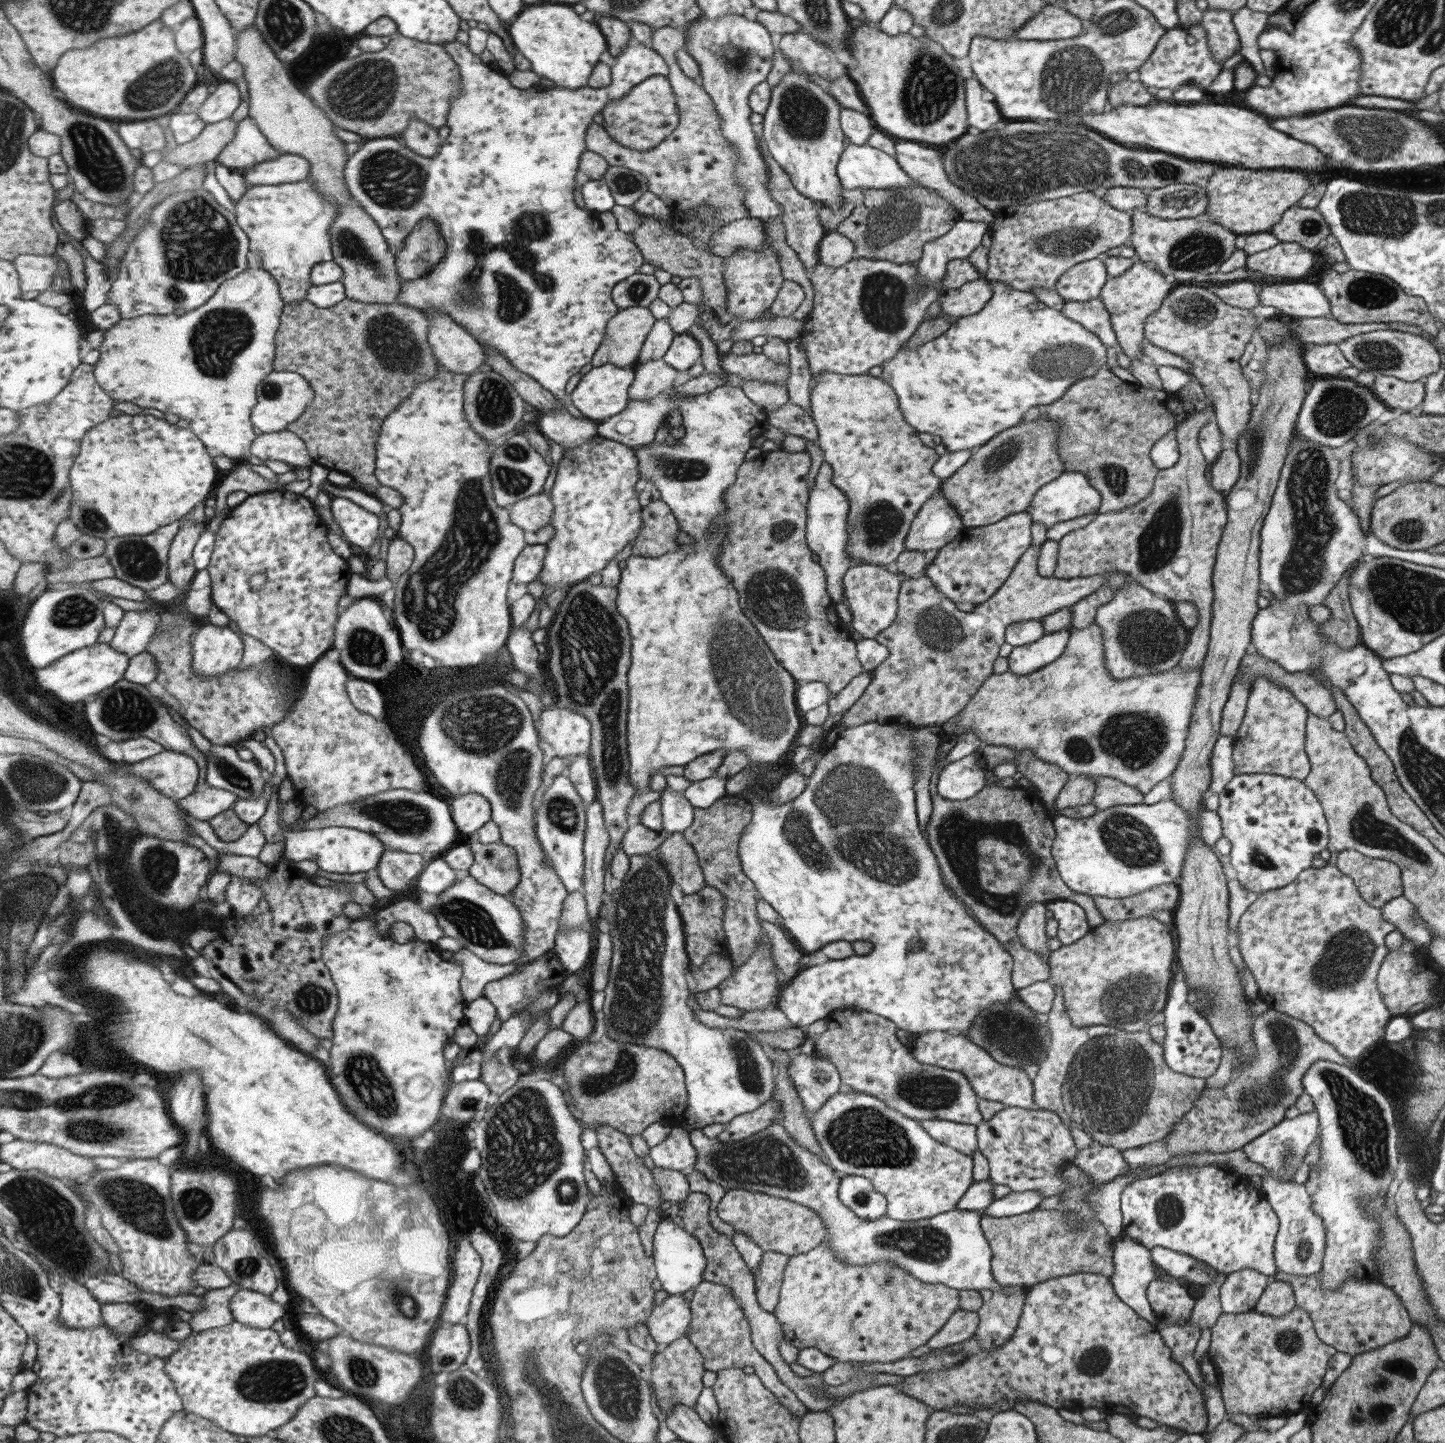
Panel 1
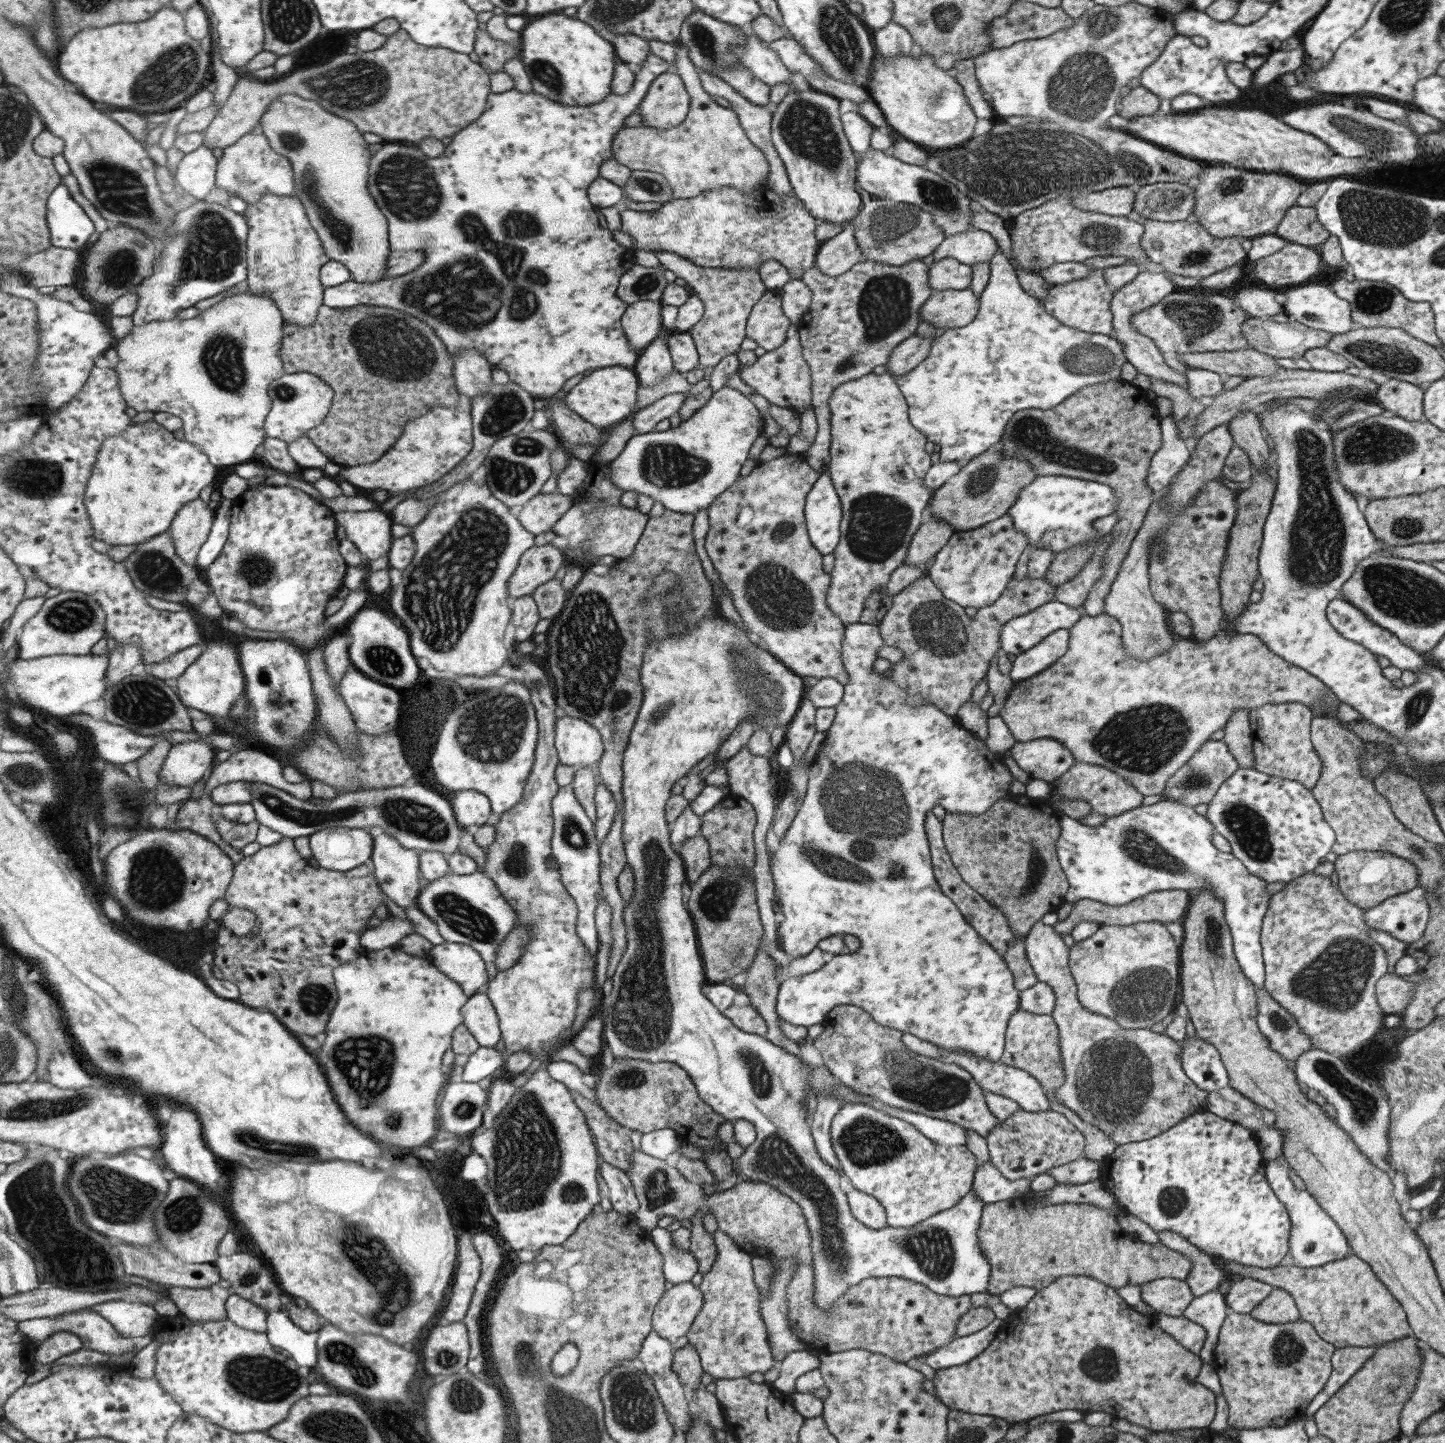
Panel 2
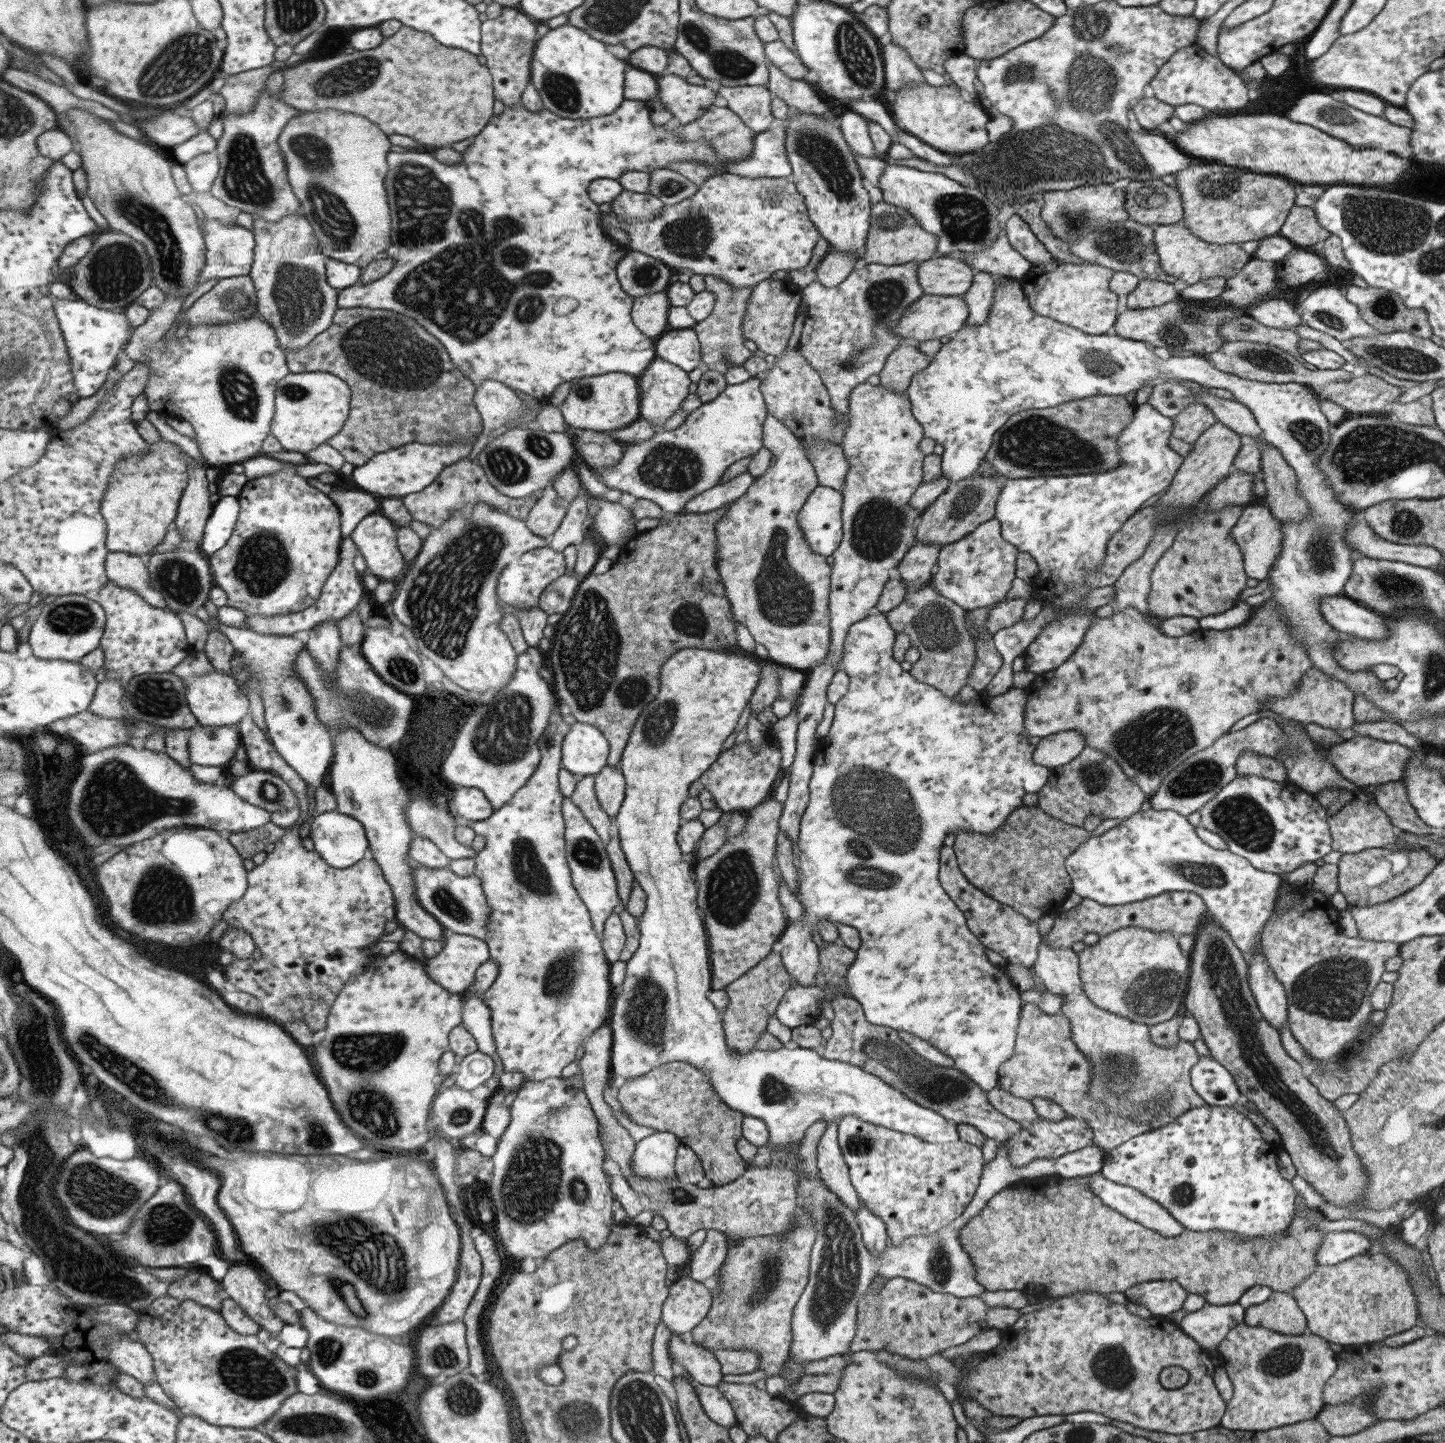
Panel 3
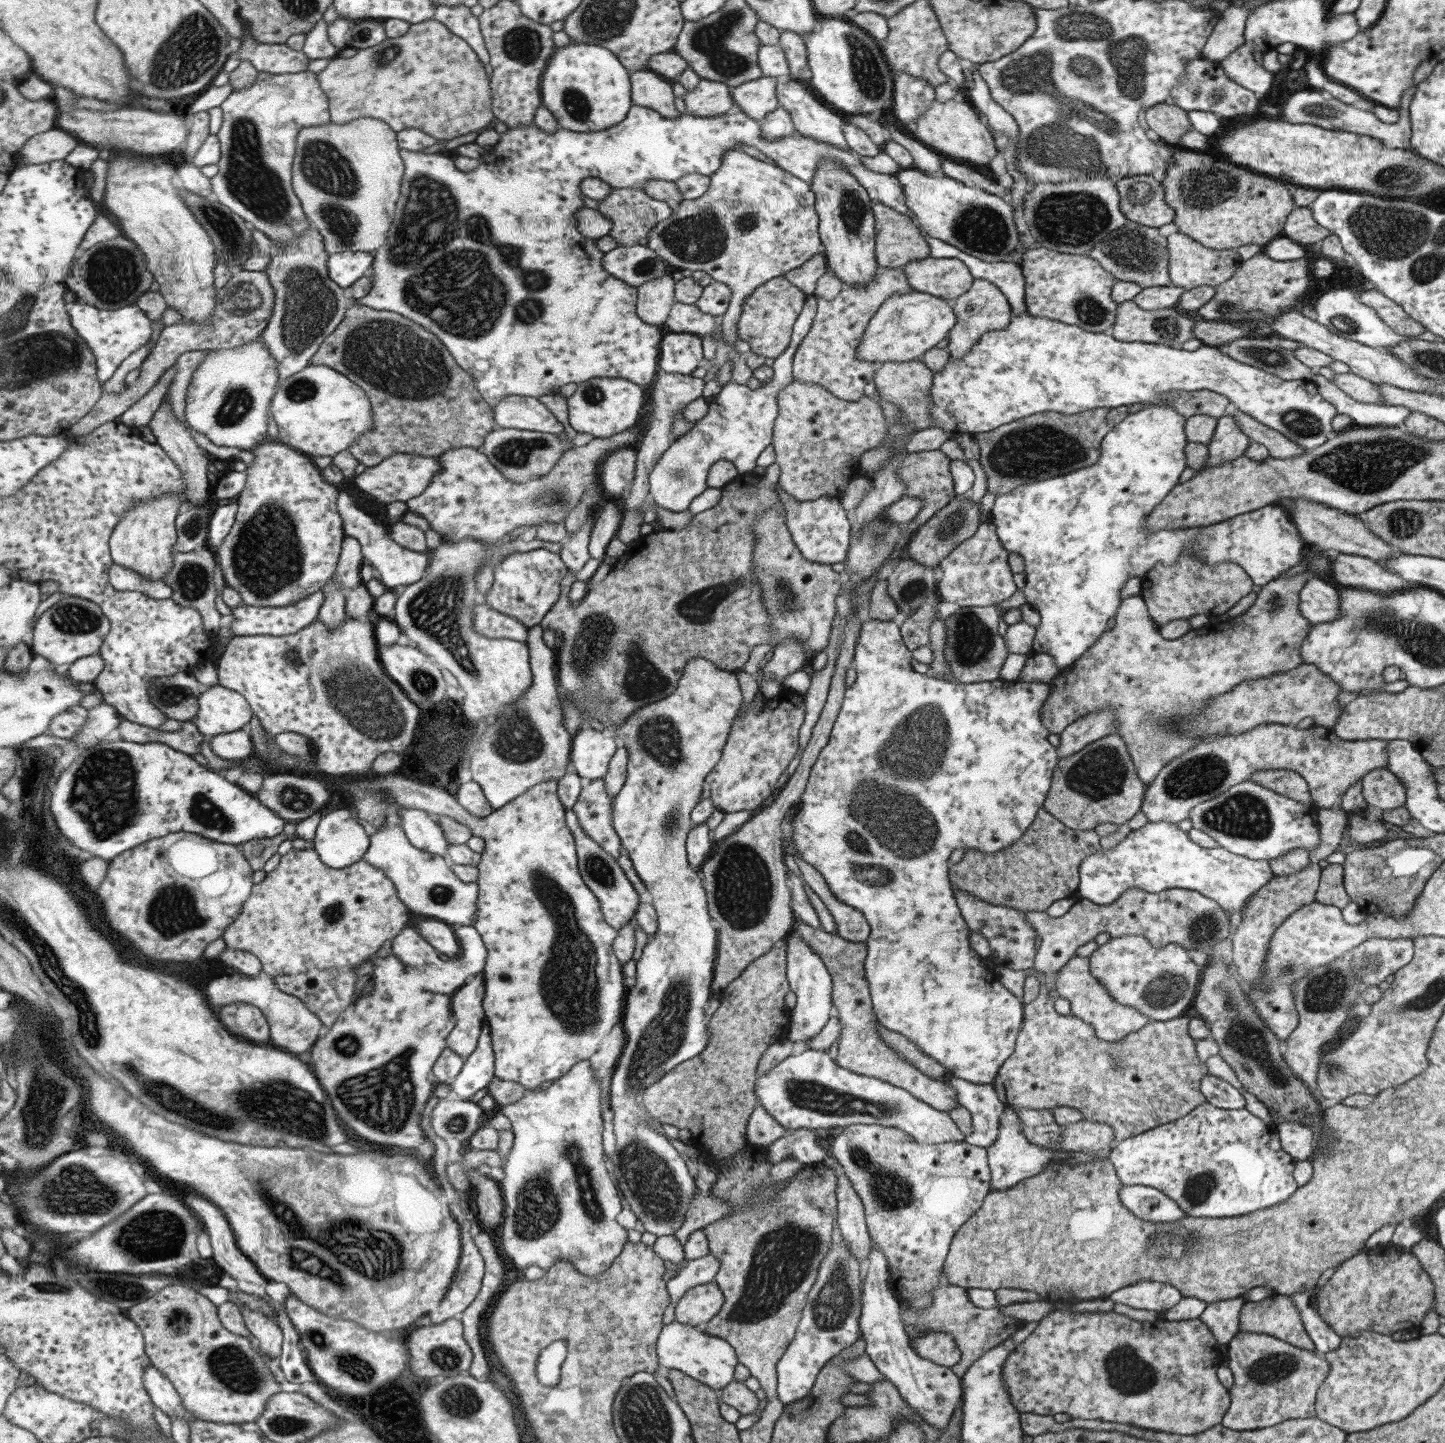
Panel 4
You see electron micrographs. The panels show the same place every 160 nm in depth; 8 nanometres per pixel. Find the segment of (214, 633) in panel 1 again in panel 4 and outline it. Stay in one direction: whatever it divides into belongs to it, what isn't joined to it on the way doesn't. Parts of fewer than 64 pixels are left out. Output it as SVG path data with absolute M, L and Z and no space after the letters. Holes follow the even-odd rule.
M218 684L200 696L200 707L194 723L211 738L241 730L254 719L254 709L245 696Z

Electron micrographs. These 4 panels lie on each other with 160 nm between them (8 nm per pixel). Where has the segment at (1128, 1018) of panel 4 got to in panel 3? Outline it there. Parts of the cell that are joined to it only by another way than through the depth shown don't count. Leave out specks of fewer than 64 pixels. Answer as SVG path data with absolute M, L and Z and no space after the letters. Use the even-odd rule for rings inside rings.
M1043 936L1038 946L1037 958L1030 968L1040 978L1046 990L1051 994L1059 995L1062 999L1060 1013L1069 1021L1075 1048L1083 1056L1087 1056L1090 1062L1092 1079L1088 1097L1094 1101L1103 1102L1107 1090L1107 1072L1103 1070L1103 1062L1109 1056L1119 1056L1119 1050L1121 1050L1121 1056L1127 1058L1128 1065L1131 1066L1131 1078L1127 1078L1129 1088L1123 1094L1125 1106L1131 1106L1127 1108L1129 1114L1135 1116L1139 1112L1146 1112L1149 1115L1148 1106L1163 1099L1164 1102L1160 1106L1170 1107L1158 1108L1158 1116L1152 1116L1152 1119L1171 1122L1175 1117L1187 1112L1187 1109L1205 1105L1206 1102L1190 1085L1191 1067L1200 1057L1191 1042L1180 1041L1175 1047L1157 1047L1149 1040L1148 1025L1095 1006L1082 989L1076 952L1069 948L1050 948L1044 944L1042 938Z

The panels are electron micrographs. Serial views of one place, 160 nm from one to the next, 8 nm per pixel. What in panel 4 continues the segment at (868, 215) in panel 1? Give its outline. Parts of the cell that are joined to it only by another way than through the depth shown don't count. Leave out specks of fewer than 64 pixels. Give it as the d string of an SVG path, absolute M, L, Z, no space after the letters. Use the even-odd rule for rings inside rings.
M873 203L872 213L875 217L874 253L879 267L901 268L910 260L921 260L928 256L928 244L911 217L899 214L891 207L886 207L881 203Z

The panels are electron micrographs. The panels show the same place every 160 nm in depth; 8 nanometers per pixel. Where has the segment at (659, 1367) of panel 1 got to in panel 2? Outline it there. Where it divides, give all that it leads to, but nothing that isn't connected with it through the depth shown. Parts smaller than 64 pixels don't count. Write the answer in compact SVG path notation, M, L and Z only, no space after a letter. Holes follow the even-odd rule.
M688 1343L675 1351L673 1368L688 1388L695 1390L703 1386L702 1376L705 1372L702 1367L702 1358L694 1344Z

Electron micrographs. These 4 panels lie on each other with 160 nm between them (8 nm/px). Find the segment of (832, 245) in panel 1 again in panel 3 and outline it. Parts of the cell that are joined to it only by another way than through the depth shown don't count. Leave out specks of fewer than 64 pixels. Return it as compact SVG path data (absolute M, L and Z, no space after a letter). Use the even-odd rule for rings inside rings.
M829 247L829 251L819 261L815 269L815 281L825 288L833 288L853 272L853 264L859 259L854 252L839 252Z

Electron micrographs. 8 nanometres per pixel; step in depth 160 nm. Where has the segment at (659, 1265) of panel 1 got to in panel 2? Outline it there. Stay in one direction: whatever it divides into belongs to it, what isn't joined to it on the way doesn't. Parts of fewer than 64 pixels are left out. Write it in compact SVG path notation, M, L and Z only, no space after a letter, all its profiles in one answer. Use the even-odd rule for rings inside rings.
M659 1222L659 1226L663 1226L663 1228L657 1226L647 1232L650 1243L655 1244L657 1253L663 1256L663 1262L665 1262L663 1273L665 1273L667 1282L679 1285L693 1281L694 1276L700 1272L699 1258L674 1244L673 1232L665 1229L671 1226L669 1222Z

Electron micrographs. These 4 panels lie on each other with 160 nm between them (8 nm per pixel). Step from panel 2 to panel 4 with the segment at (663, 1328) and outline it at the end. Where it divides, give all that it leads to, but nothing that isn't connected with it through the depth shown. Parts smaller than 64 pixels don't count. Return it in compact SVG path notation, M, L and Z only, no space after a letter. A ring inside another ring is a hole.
M715 1282L693 1287L677 1304L674 1320L695 1327L701 1322L709 1324L719 1315L725 1301L725 1294Z

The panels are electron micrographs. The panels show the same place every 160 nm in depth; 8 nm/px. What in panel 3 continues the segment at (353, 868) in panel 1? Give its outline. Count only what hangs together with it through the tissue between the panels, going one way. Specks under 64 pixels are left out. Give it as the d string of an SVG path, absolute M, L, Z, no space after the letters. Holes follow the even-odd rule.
M337 810L313 818L309 838L314 851L333 868L344 869L357 864L370 848L363 824Z

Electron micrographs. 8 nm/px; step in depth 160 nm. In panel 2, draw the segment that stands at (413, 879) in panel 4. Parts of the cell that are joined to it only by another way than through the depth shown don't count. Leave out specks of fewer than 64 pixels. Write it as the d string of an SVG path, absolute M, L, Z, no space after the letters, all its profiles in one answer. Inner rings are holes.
M479 870L475 874L466 875L451 872L428 881L418 896L417 905L428 918L437 923L446 941L473 945L486 960L491 979L499 974L496 965L498 948L515 929L517 913L491 877Z

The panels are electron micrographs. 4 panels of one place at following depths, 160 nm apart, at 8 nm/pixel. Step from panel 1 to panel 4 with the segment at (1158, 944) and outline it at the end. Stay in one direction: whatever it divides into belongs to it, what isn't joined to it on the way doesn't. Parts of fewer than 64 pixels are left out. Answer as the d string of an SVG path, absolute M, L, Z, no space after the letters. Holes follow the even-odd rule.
M1126 934L1111 937L1091 953L1089 972L1119 1004L1136 1008L1151 1021L1166 1021L1183 1016L1196 994L1201 969L1189 957L1178 944L1153 948L1145 937Z

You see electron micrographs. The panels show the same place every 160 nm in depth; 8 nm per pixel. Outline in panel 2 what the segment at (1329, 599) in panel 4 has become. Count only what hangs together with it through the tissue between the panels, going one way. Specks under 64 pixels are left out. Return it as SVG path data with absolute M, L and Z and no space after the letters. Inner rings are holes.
M1341 596L1330 600L1330 603L1326 606L1326 619L1347 640L1361 644L1361 646L1364 646L1369 652L1376 654L1376 656L1384 656L1391 665L1401 670L1410 670L1414 674L1424 671L1425 657L1422 654L1402 645L1394 634L1372 623L1371 620L1361 614L1350 602L1347 602Z

